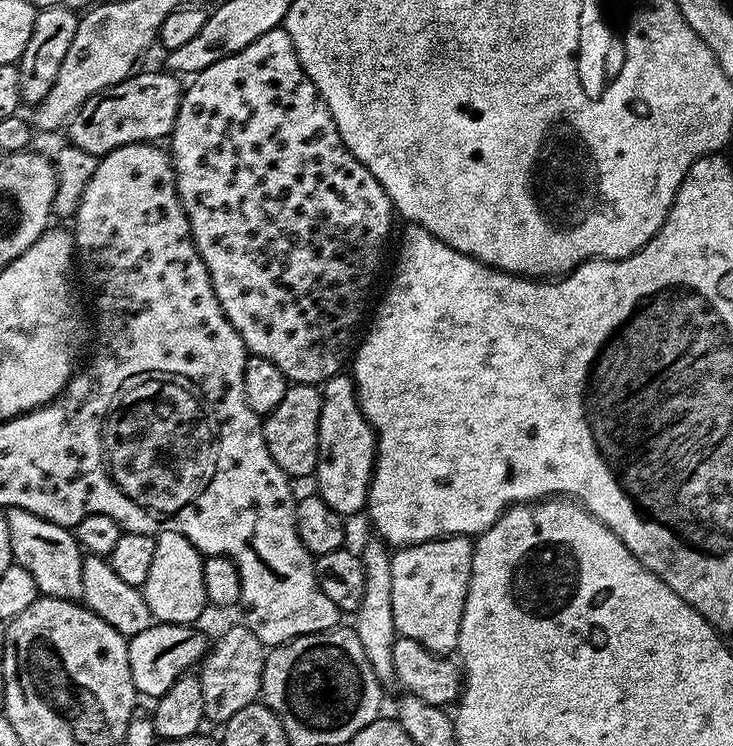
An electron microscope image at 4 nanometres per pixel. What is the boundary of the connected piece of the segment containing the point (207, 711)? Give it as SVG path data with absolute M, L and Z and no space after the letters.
M243 622L226 629L217 638L216 644L214 640L198 668L205 721L213 720L216 726L223 726L230 718L234 718L234 714L238 714L238 710L261 699L265 655L266 645Z

